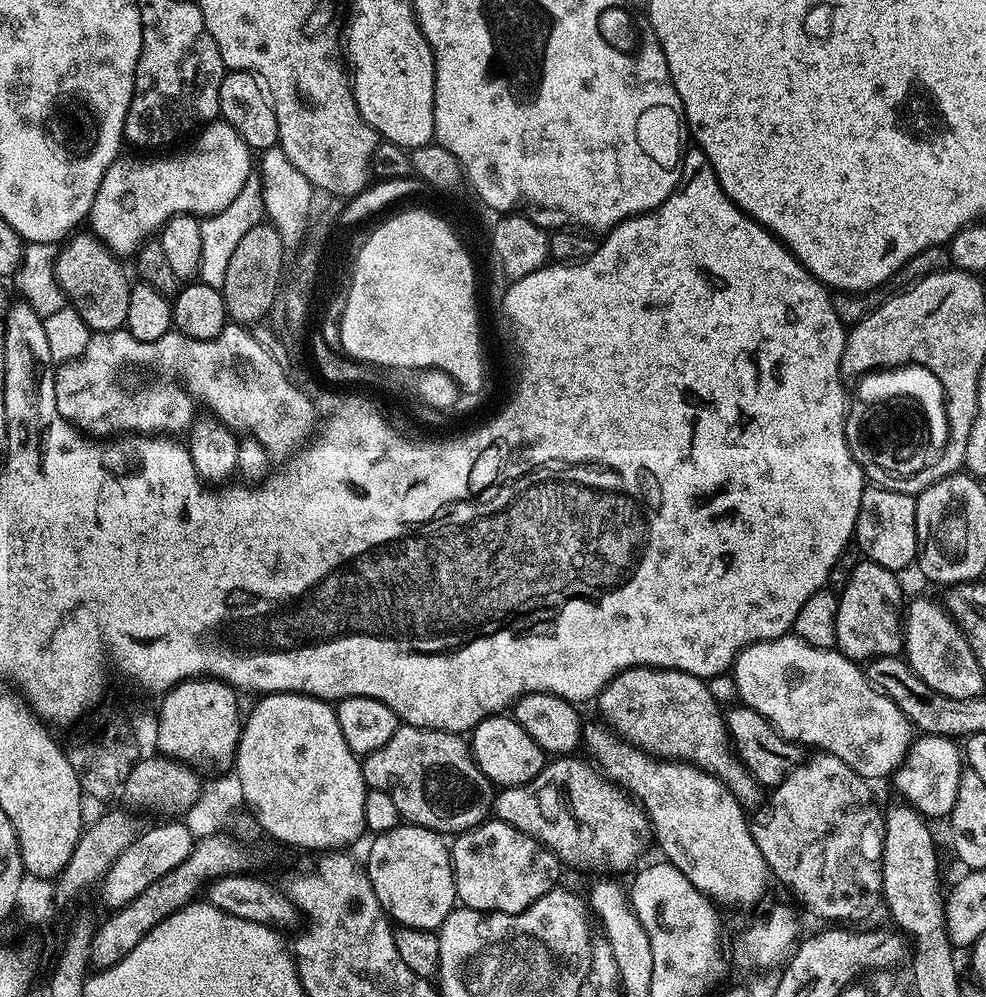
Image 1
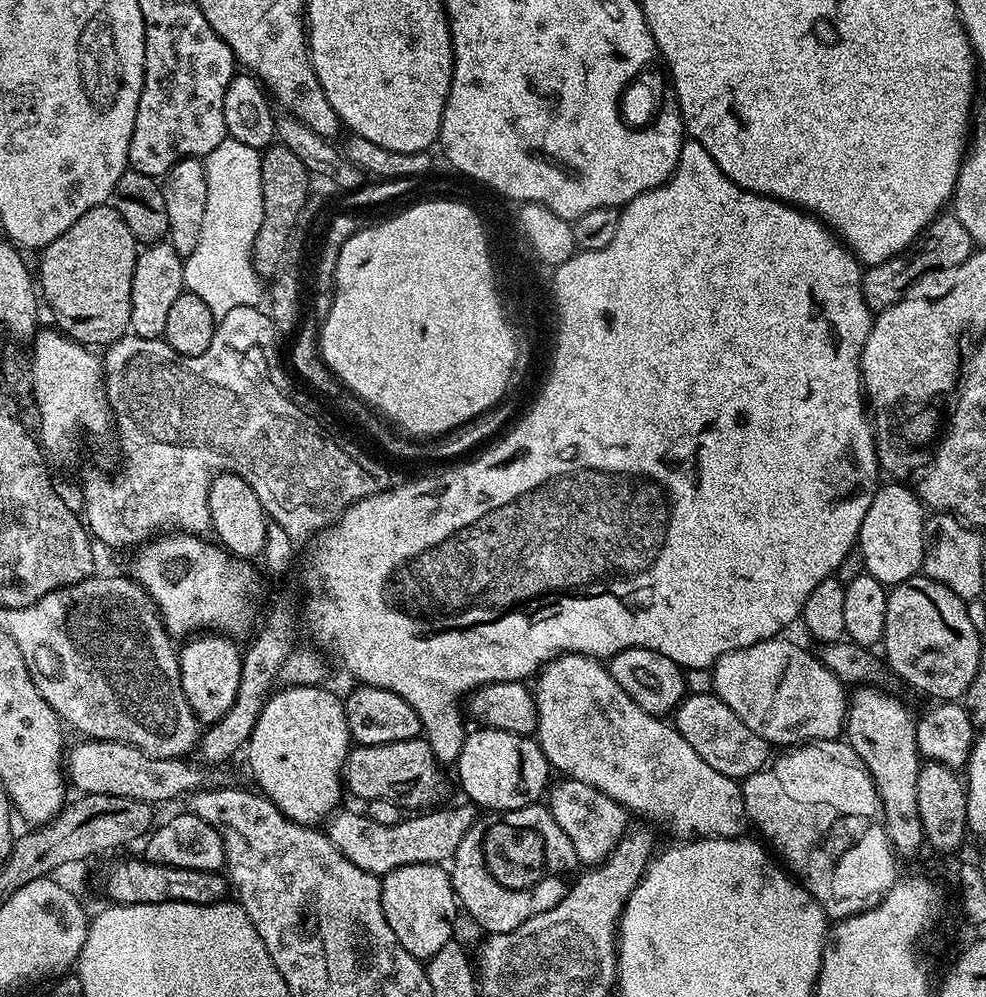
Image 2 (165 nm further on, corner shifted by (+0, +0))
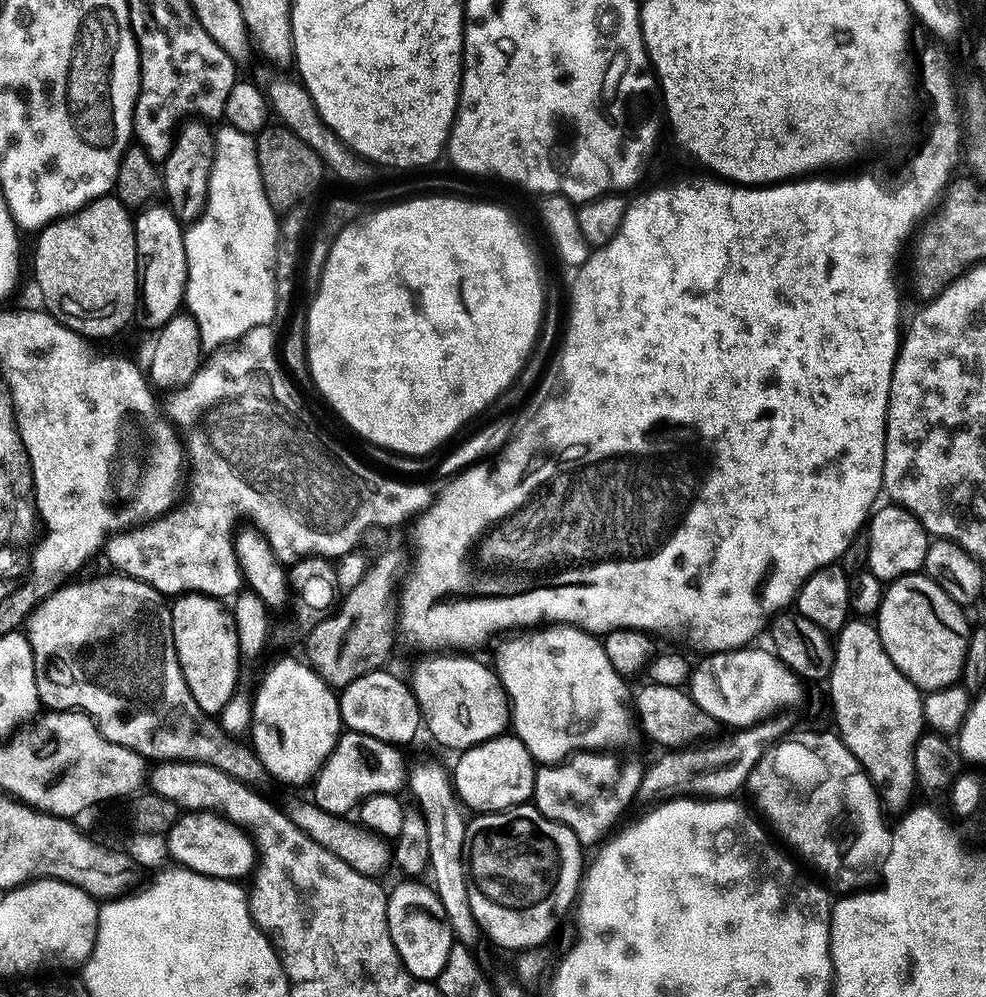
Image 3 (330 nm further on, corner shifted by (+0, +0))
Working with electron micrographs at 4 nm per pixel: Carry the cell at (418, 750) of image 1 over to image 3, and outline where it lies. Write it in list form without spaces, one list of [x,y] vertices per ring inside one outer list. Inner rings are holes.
[[[345,731],[311,781],[310,800],[331,815],[347,817],[348,811],[351,808],[352,811],[359,809],[368,796],[377,796],[383,792],[399,793],[399,788],[403,789],[406,784],[406,764],[404,768],[400,752],[397,745],[370,738],[366,734]]]

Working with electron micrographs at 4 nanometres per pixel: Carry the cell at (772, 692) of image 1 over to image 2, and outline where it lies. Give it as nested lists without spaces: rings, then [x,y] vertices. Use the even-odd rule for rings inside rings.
[[[785,638],[763,640],[754,646],[722,654],[712,668],[712,687],[719,696],[754,734],[767,740],[769,745],[795,746],[813,740],[834,740],[845,731],[849,697],[845,685],[824,665],[819,655],[807,652]]]

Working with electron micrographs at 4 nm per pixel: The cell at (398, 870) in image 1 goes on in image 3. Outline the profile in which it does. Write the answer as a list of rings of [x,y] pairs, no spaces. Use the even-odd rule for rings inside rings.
[[[420,882],[404,883],[408,884],[400,884],[396,889],[391,889],[388,898],[388,925],[390,938],[394,938],[394,950],[398,950],[412,979],[439,981],[454,943],[452,927],[441,915],[442,902],[431,887],[423,888]]]

